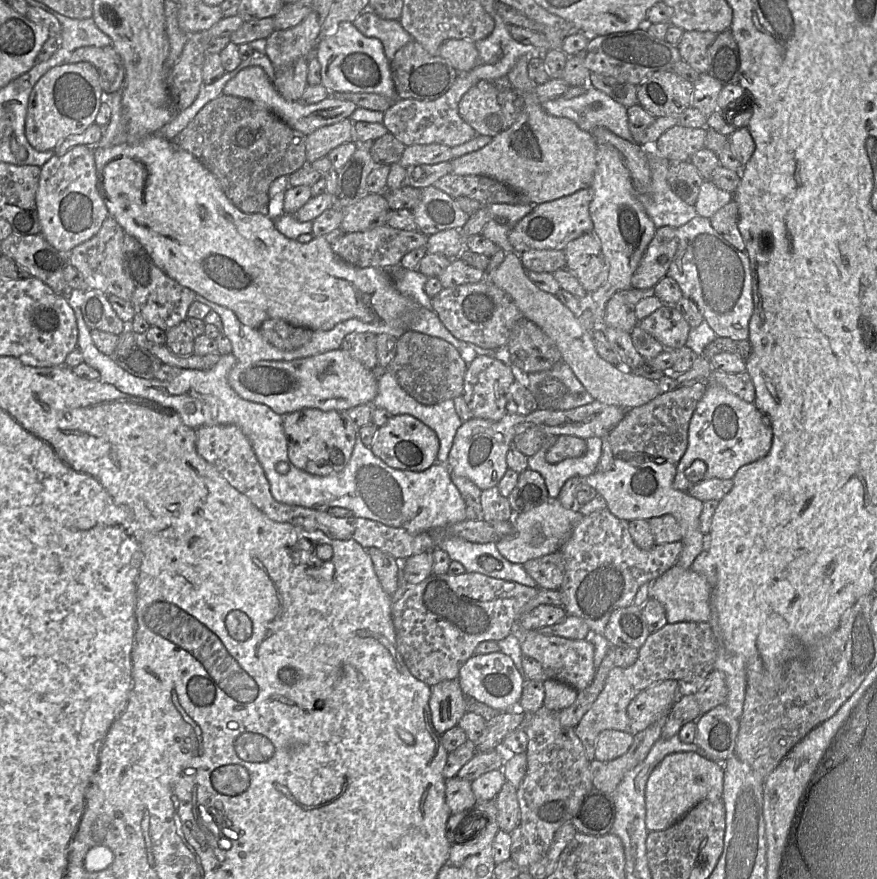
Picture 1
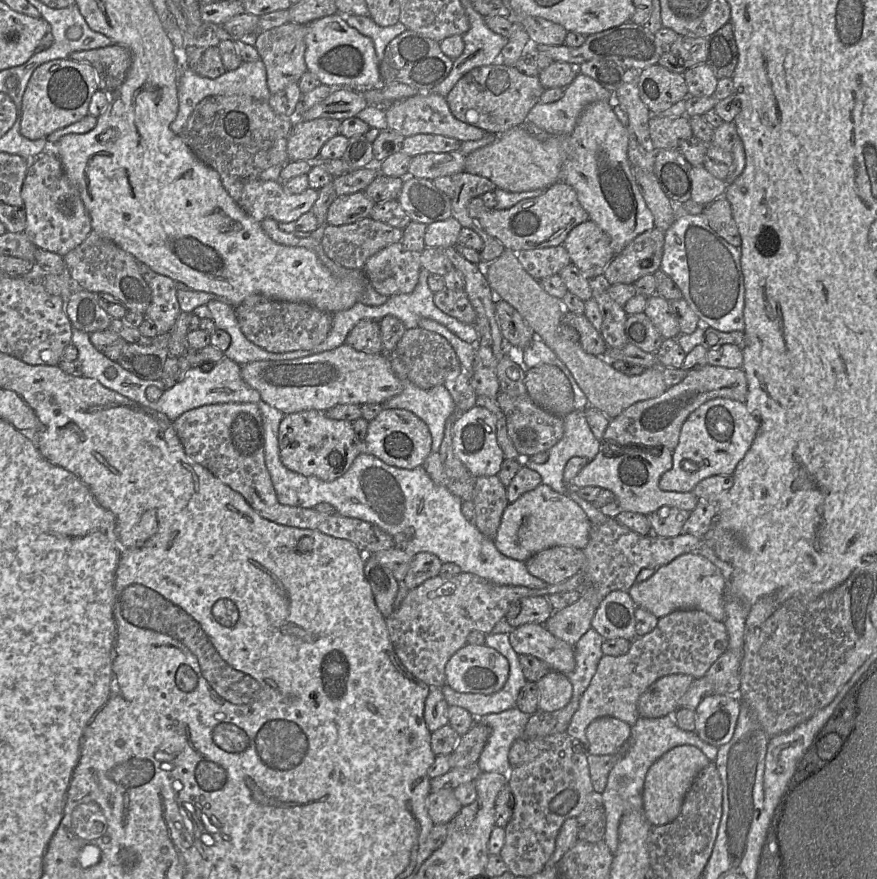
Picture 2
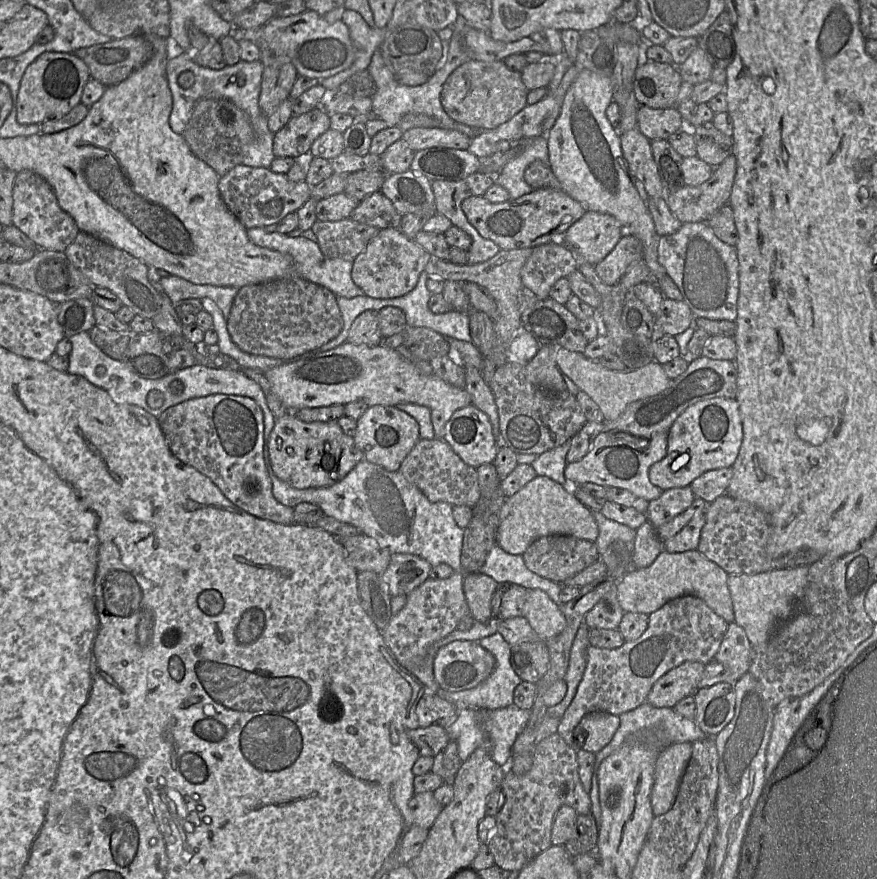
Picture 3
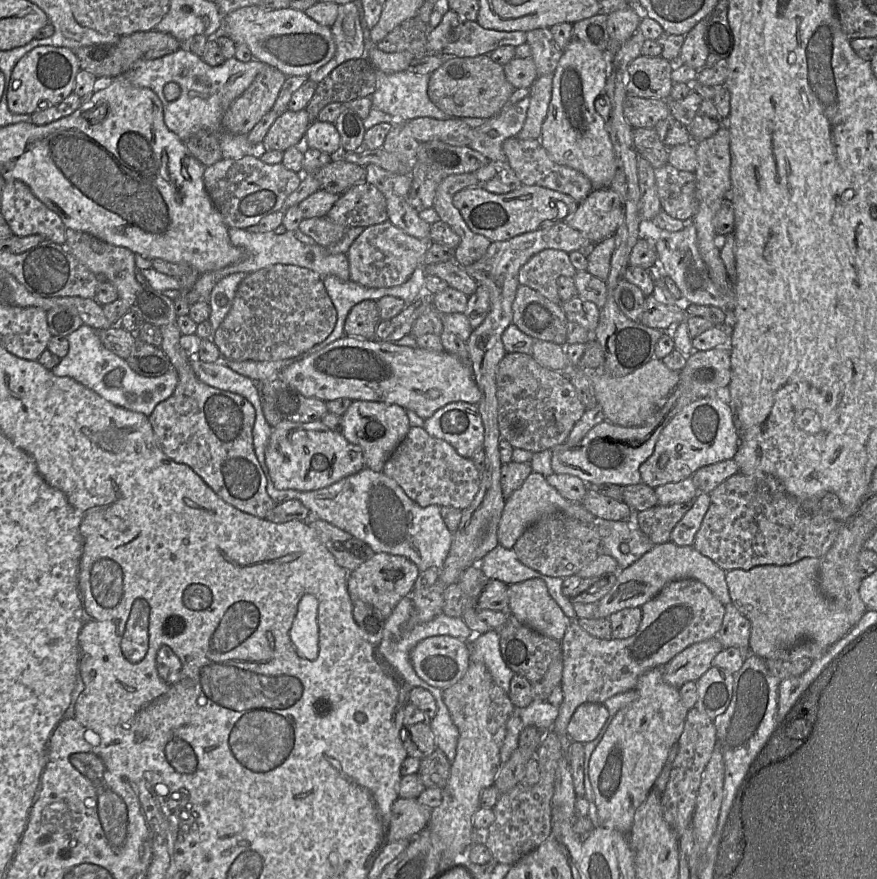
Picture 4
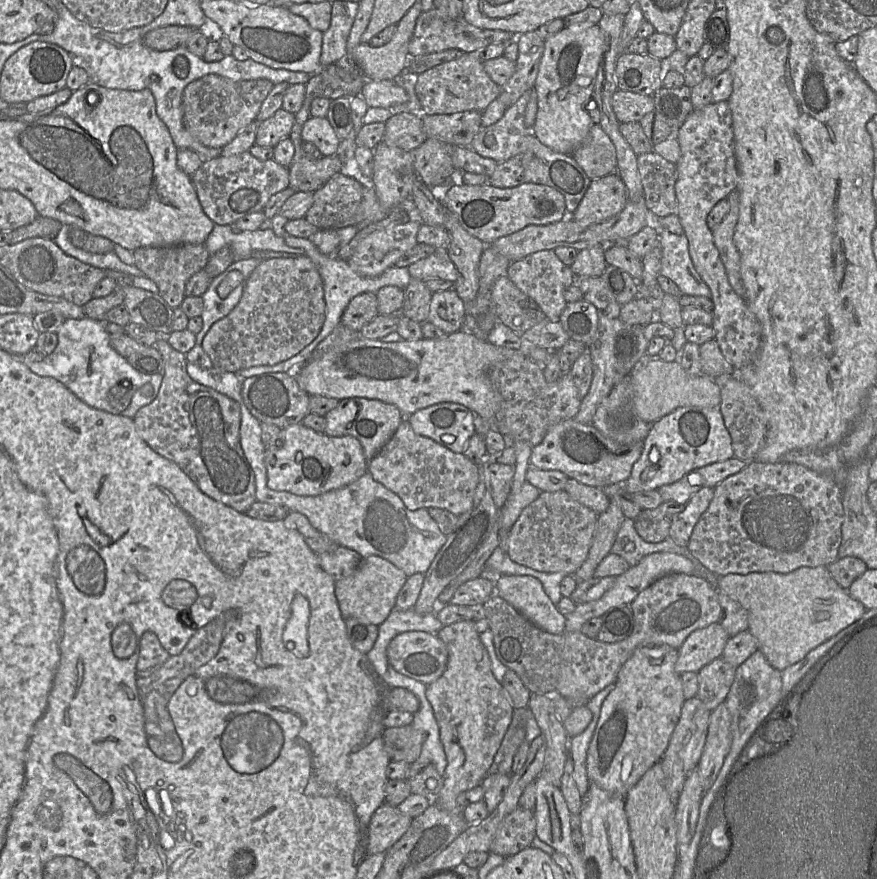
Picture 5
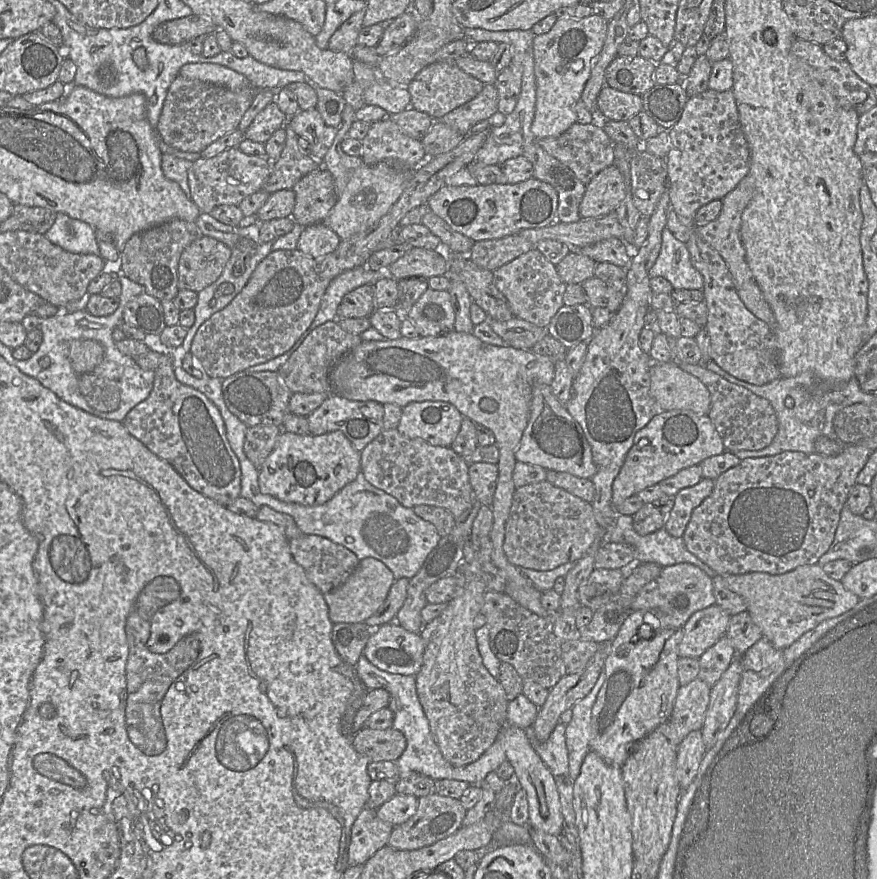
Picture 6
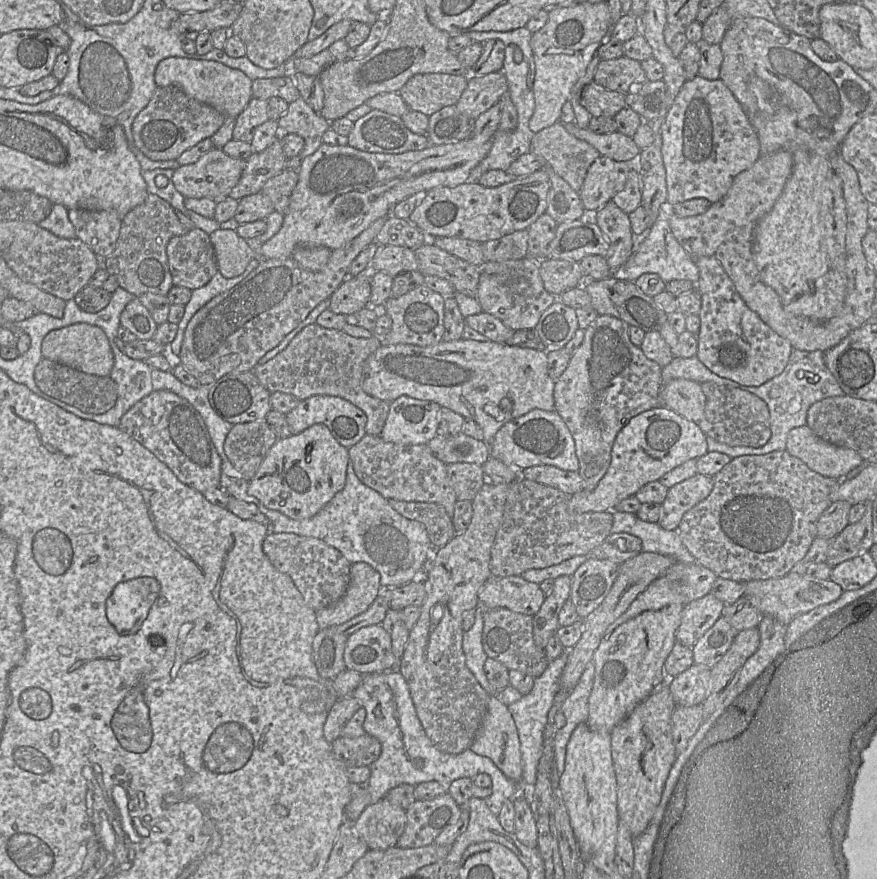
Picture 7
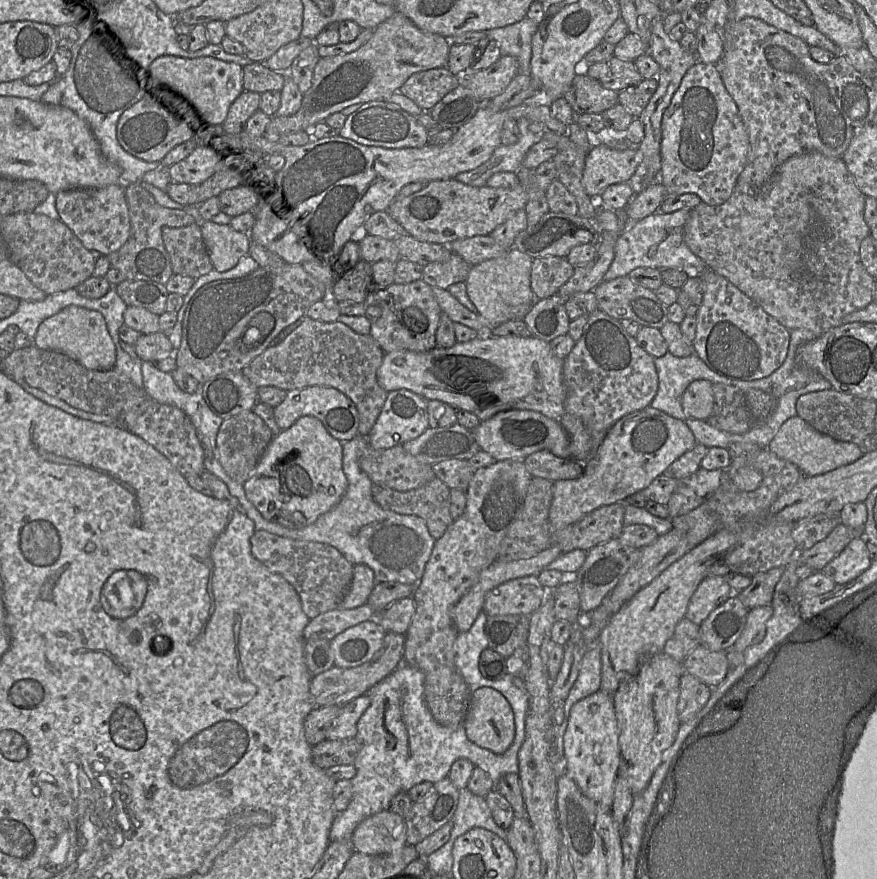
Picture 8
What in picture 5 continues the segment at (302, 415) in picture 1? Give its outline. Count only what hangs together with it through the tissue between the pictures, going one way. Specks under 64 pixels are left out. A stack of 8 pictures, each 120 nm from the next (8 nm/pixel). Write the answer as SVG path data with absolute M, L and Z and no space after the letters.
M302 423L281 429L277 441L266 447L264 462L267 469L267 486L271 490L286 491L300 496L317 496L347 486L365 474L368 465L363 448L354 436L328 436Z

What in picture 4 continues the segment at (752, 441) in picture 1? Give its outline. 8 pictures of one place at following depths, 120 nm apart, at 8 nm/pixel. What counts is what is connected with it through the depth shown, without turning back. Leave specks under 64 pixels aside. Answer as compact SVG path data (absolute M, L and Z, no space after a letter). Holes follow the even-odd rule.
M723 397L695 399L684 407L664 427L652 455L640 465L642 484L656 488L671 482L680 482L701 467L733 459L739 446L739 436L732 407ZM662 454L668 456L664 467L659 466Z

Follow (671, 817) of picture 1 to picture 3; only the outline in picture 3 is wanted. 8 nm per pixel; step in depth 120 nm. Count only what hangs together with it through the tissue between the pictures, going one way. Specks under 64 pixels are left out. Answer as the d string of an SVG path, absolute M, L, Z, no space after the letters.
M680 742L666 746L658 755L651 790L651 807L654 816L665 814L673 806L691 754L692 743Z

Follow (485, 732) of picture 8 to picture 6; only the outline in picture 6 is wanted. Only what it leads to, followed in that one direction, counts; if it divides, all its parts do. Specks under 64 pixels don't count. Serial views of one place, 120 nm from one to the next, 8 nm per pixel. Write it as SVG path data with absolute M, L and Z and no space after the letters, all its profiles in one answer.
M507 724L496 741L500 742L506 754L506 760L513 766L521 789L526 793L529 826L547 836L558 838L563 830L564 819L554 776L533 749L523 729Z

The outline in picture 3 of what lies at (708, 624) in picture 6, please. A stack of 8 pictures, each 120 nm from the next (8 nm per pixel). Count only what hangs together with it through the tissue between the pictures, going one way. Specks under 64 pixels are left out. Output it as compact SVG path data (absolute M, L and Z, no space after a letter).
M696 661L672 668L656 680L646 702L658 708L673 708L681 699L695 693L704 669L705 664Z

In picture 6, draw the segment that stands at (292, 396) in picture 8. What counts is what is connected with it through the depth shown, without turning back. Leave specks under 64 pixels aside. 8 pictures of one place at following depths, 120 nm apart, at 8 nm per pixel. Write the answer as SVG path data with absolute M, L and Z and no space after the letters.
M330 394L324 402L307 416L309 433L322 435L332 431L341 431L352 443L353 447L361 452L374 440L383 428L384 405L377 401L354 401L336 394Z

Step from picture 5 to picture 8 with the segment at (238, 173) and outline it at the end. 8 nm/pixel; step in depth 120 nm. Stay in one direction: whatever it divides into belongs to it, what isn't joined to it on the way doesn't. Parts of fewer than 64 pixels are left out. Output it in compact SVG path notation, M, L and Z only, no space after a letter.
M197 147L185 159L168 168L171 182L200 185L214 174L222 164L223 160L224 156L213 147Z

